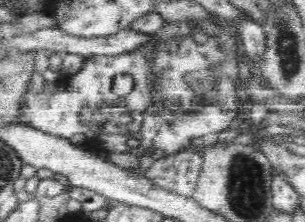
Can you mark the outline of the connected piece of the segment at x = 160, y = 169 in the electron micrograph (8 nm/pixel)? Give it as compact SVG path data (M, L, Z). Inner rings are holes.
M184 149L156 160L142 174L162 190L192 199L203 164L201 153Z

